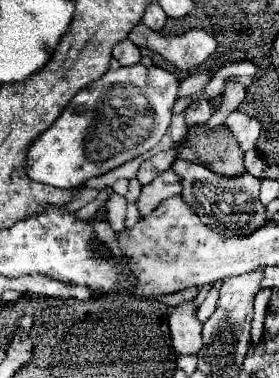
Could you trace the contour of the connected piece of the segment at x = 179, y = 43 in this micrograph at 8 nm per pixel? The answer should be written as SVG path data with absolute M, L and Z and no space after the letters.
M139 23L129 33L129 39L137 47L157 51L159 55L163 55L167 61L171 61L175 67L183 71L201 65L215 53L215 39L201 29L191 29L175 37L163 37L161 33L155 33L147 29L143 23Z

